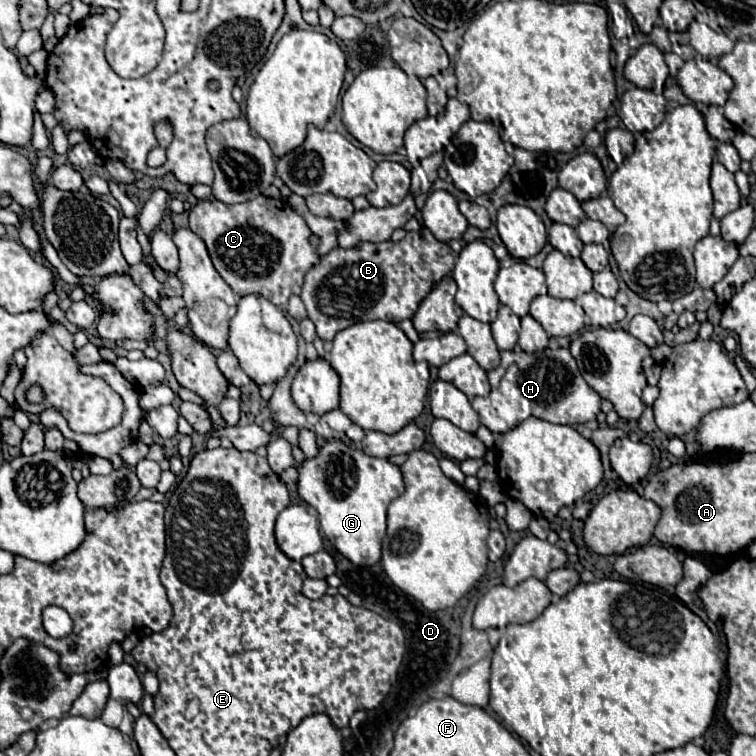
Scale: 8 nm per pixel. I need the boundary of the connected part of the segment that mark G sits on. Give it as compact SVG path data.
M327 441L319 449L317 457L305 459L299 467L301 467L299 469L299 485L297 485L299 487L299 497L317 511L321 531L333 543L333 547L343 557L347 557L353 565L369 567L369 565L379 563L381 561L381 541L385 537L387 507L405 489L401 469L397 465L389 463L387 459L369 457L359 447L353 447L353 445L343 443L343 441Z

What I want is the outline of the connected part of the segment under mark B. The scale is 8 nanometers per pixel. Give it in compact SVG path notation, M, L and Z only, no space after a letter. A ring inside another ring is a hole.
M425 227L407 233L397 243L361 243L357 249L335 247L305 275L301 299L317 327L317 335L323 341L331 341L335 333L355 323L373 319L399 323L411 319L431 287L451 273L455 259L457 253L437 241Z

